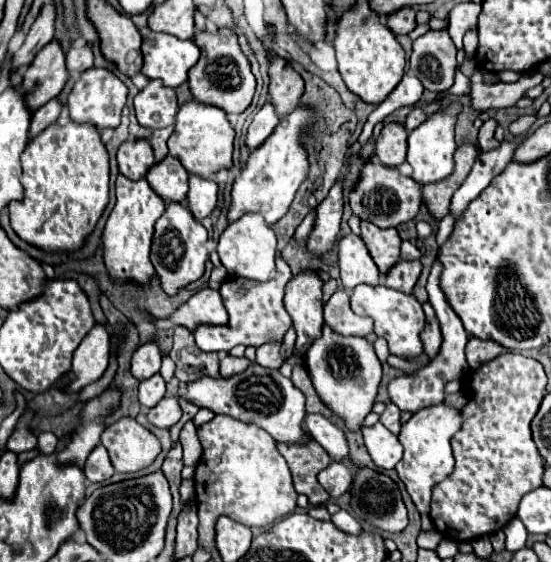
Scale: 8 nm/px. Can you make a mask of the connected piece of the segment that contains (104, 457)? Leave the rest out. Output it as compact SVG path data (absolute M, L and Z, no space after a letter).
M96 445L92 449L92 453L88 455L88 461L84 463L84 473L88 481L94 481L94 483L110 479L114 475L114 467L108 459L108 451L104 445Z

